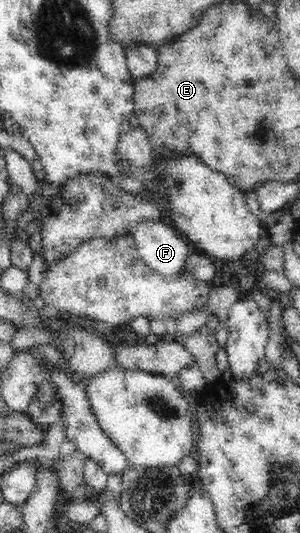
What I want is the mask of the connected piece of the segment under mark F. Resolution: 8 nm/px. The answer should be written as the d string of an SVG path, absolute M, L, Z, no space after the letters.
M141 222L133 233L140 258L157 276L173 279L181 275L187 258L193 252L189 242L178 236L170 225L159 222Z

